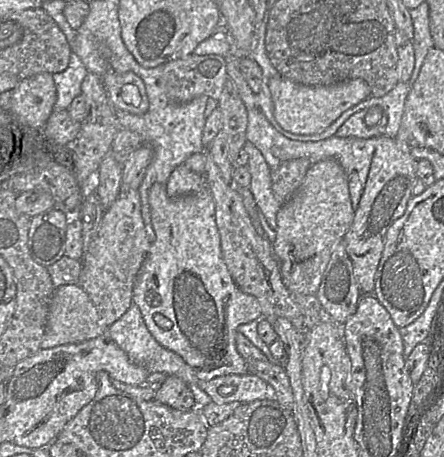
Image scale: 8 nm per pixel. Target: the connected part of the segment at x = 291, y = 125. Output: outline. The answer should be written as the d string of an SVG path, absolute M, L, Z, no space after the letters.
M277 75L269 80L269 88L277 122L284 130L301 135L321 133L343 112L371 96L370 86L360 78L332 85L308 86Z

